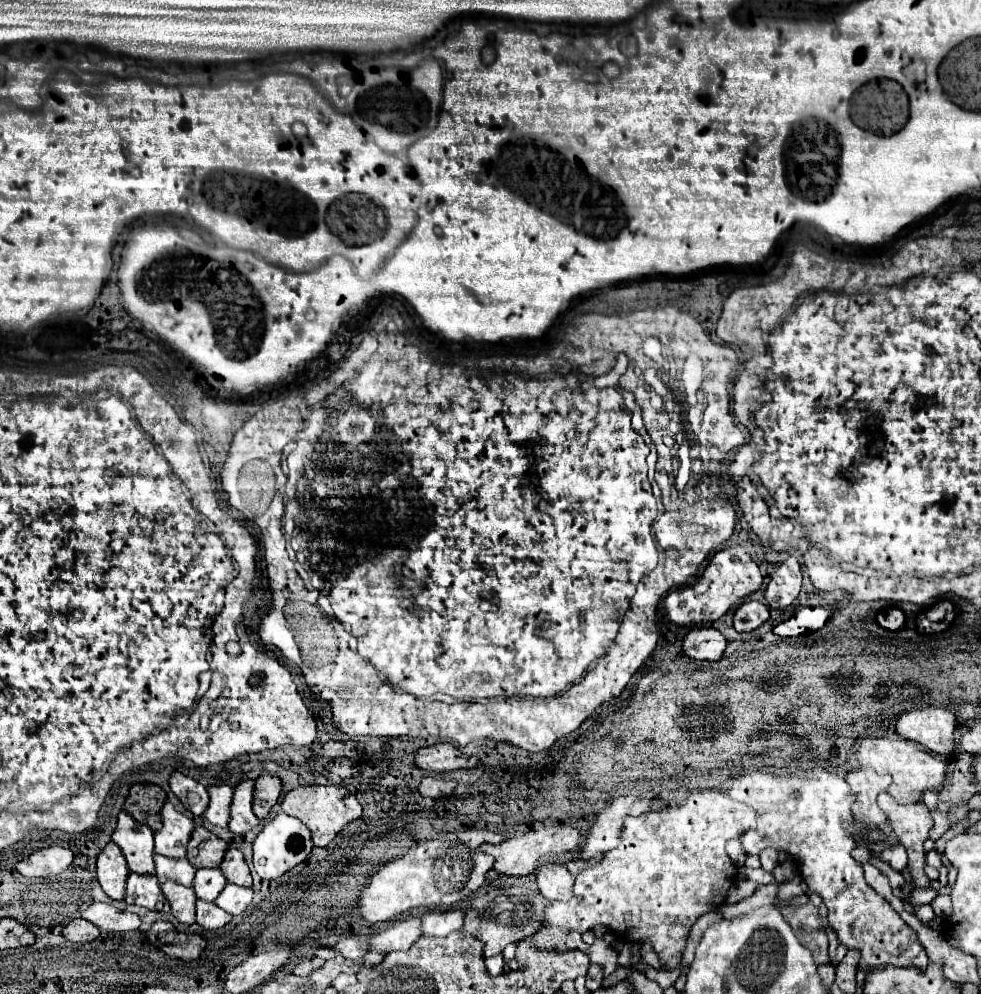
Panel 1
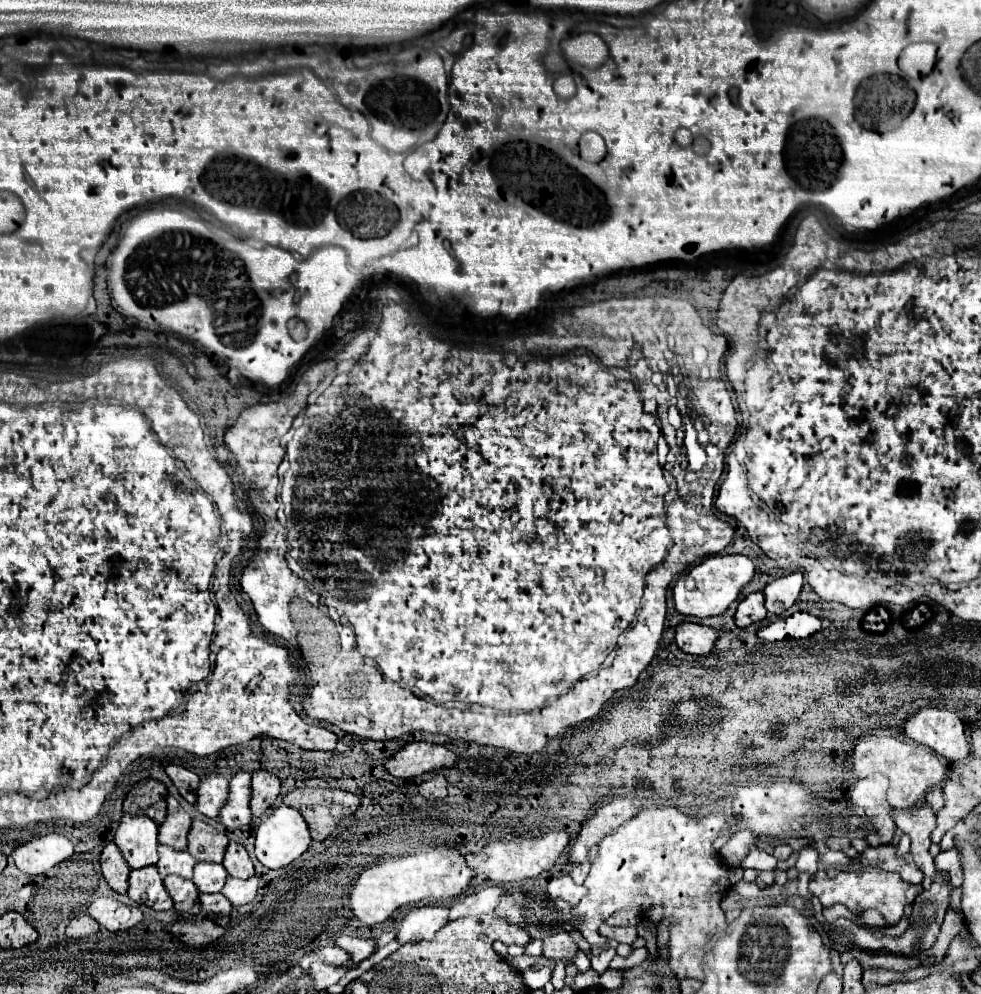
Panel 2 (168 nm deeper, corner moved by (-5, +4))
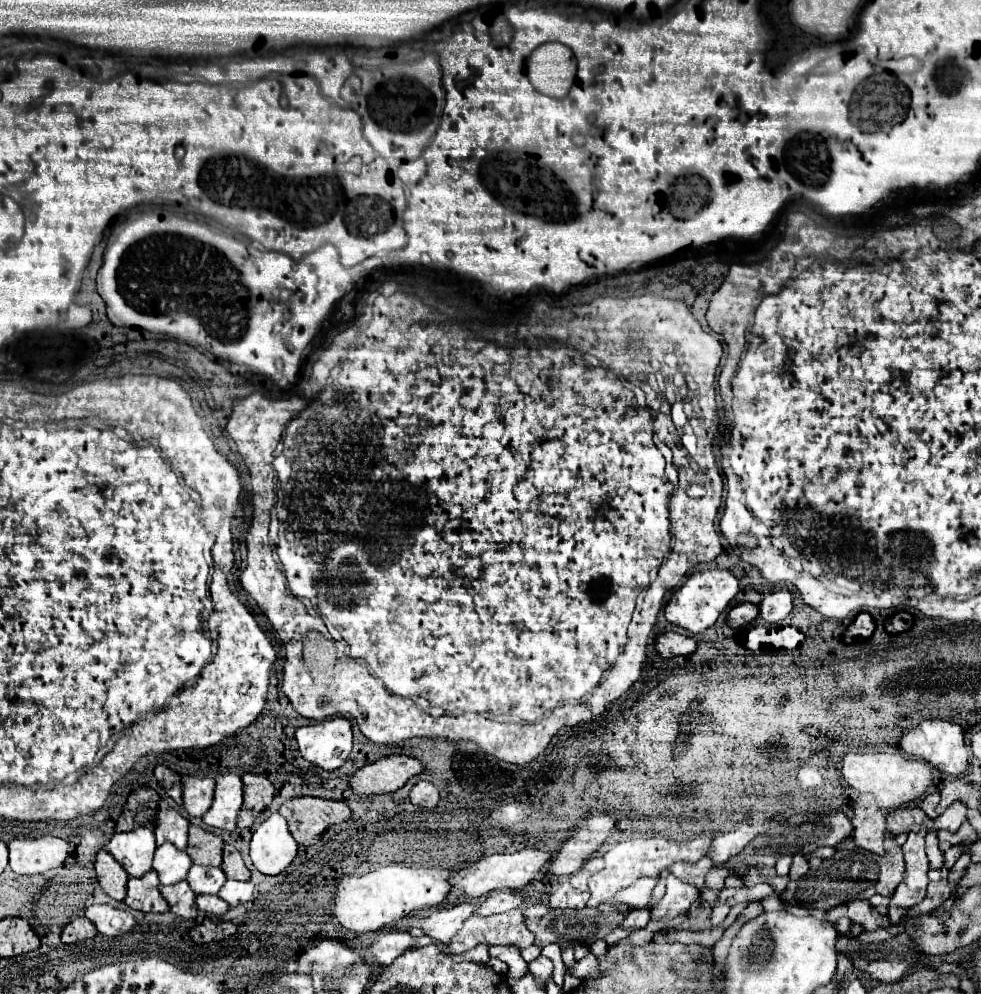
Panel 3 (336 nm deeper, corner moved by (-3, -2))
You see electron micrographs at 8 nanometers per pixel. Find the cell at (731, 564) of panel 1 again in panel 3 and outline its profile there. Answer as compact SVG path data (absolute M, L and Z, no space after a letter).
M714 568L714 570L704 570L704 572L694 572L684 584L682 588L678 588L670 602L666 604L664 608L664 614L666 614L666 620L676 624L676 626L682 626L694 634L710 628L718 616L722 614L722 610L730 604L730 600L738 594L740 590L740 580L730 572L730 570L724 570L724 568Z

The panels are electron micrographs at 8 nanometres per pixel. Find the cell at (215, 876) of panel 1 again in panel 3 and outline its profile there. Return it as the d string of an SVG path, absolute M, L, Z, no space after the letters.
M194 864L188 872L188 884L196 894L218 894L224 882L226 876L222 868L204 868Z

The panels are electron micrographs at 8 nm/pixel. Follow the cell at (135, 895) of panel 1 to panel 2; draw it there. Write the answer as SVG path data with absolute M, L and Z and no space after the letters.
M144 866L140 870L130 872L128 896L134 902L144 904L152 910L170 910L172 908L170 894L166 892L166 888L162 884L162 878L160 878L156 866Z

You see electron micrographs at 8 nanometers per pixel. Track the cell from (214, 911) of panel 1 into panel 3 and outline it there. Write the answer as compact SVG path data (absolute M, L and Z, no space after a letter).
M196 896L198 910L212 914L212 916L224 916L228 912L228 904L220 896Z

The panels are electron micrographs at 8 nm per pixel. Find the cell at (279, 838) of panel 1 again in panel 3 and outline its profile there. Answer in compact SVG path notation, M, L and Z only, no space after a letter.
M274 812L266 818L252 836L250 858L254 868L262 874L280 874L296 856L298 842L288 830L288 820Z

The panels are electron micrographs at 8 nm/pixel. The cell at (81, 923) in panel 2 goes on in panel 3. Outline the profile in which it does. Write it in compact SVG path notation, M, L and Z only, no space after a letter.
M76 918L70 924L66 924L64 930L62 930L62 942L64 944L82 942L82 940L88 940L88 938L94 938L94 936L96 936L96 928L86 918Z

